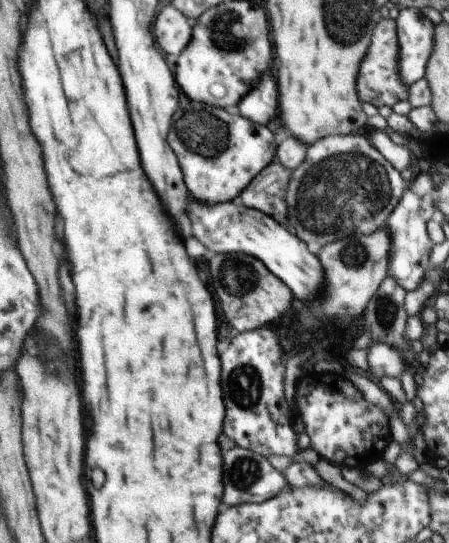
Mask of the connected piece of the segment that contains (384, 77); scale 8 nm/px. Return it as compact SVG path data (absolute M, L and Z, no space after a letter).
M379 17L375 24L375 32L364 59L359 67L356 80L356 89L361 102L370 102L378 108L391 107L396 101L409 100L409 87L400 79L398 60L400 48L396 33L396 20L391 17Z

